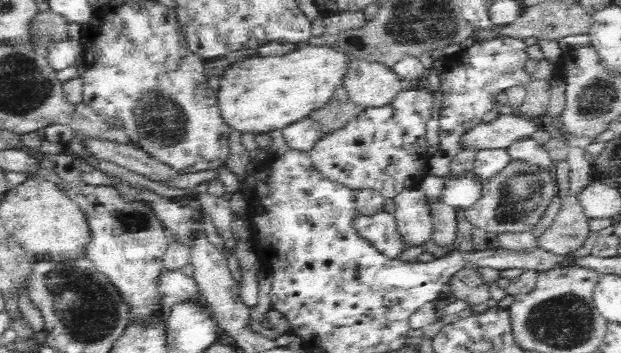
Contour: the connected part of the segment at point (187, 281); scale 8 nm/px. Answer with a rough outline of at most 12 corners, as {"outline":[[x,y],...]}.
{"outline":[[181,271],[162,273],[161,292],[174,304],[194,304],[215,316],[198,283]]}

